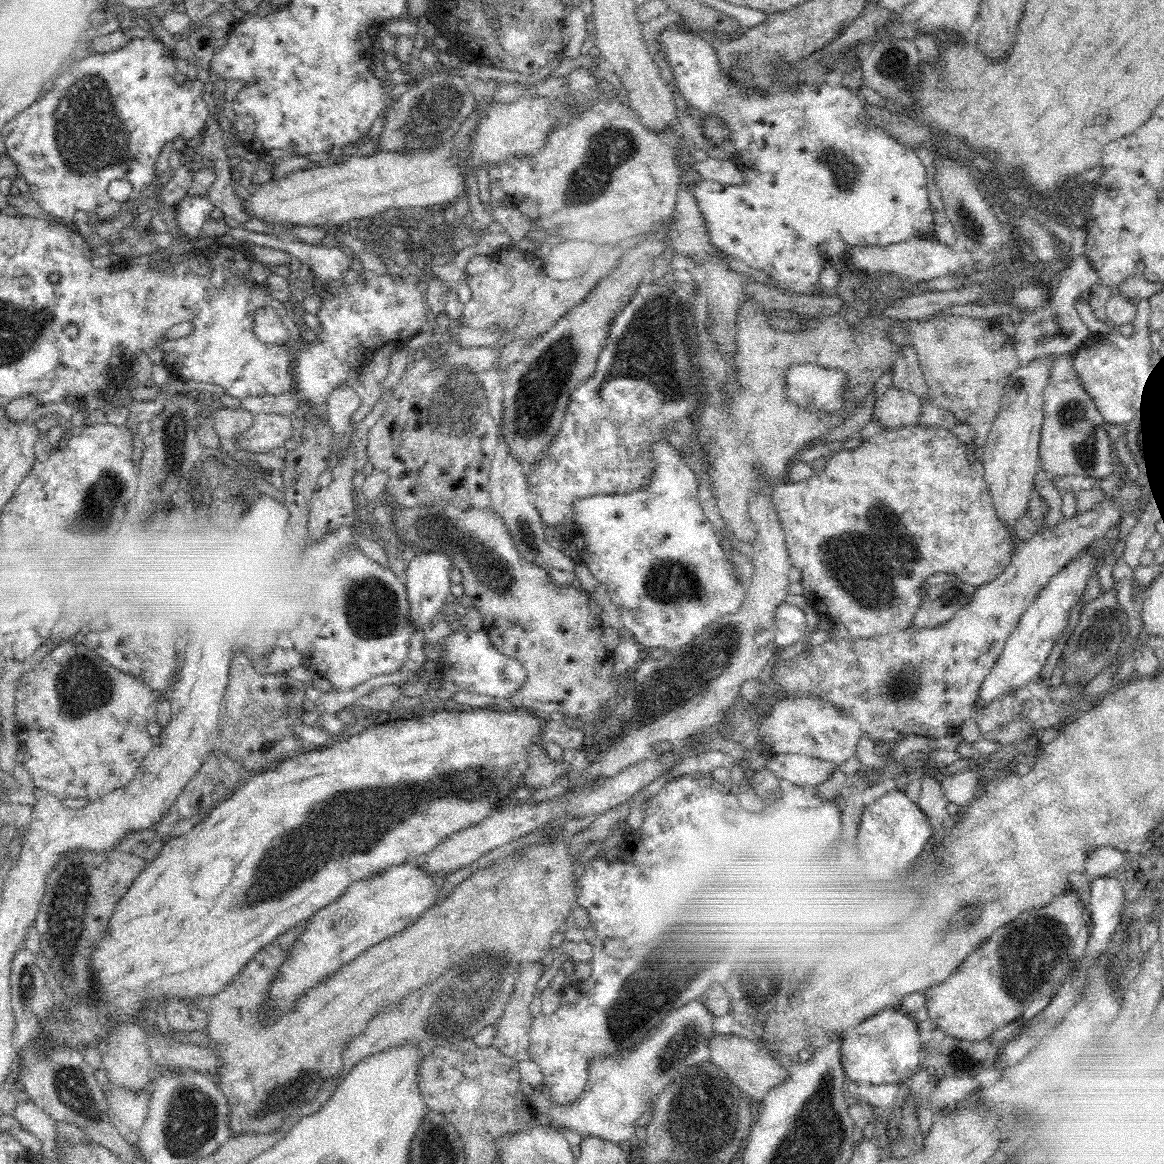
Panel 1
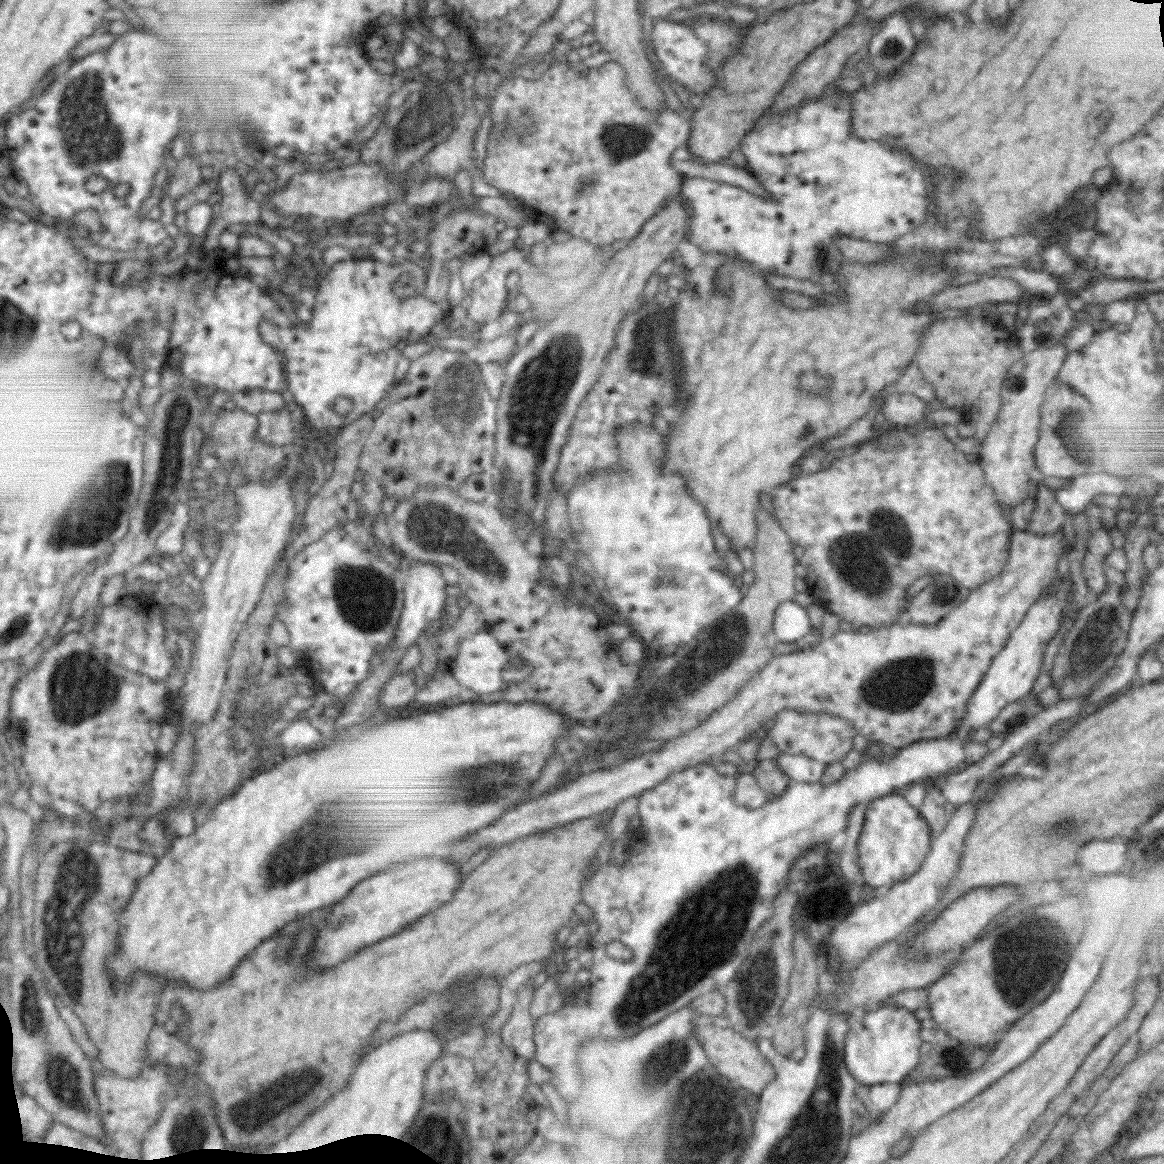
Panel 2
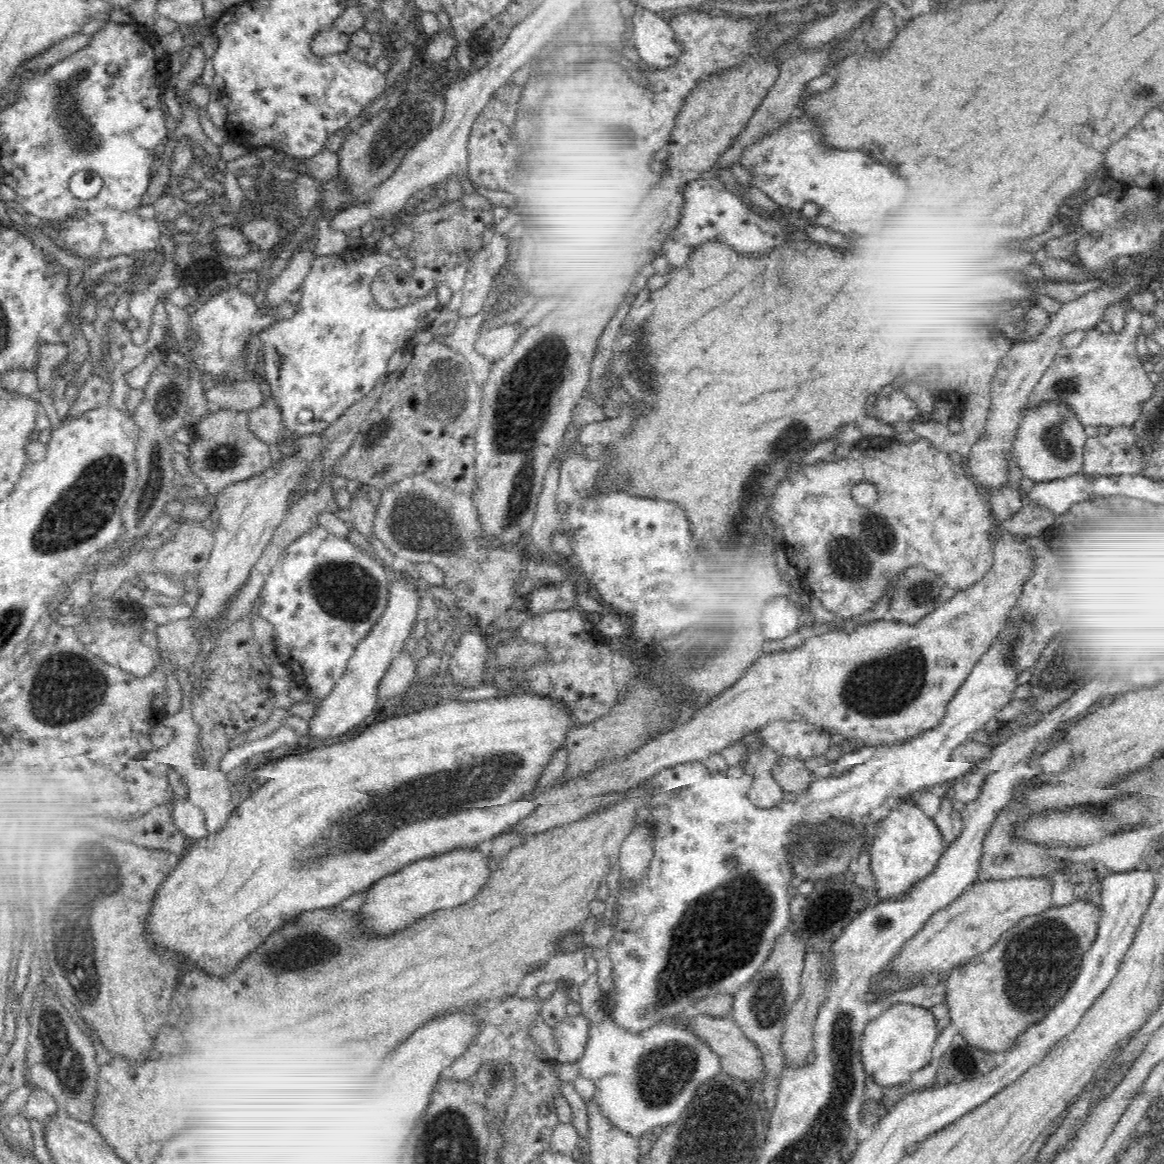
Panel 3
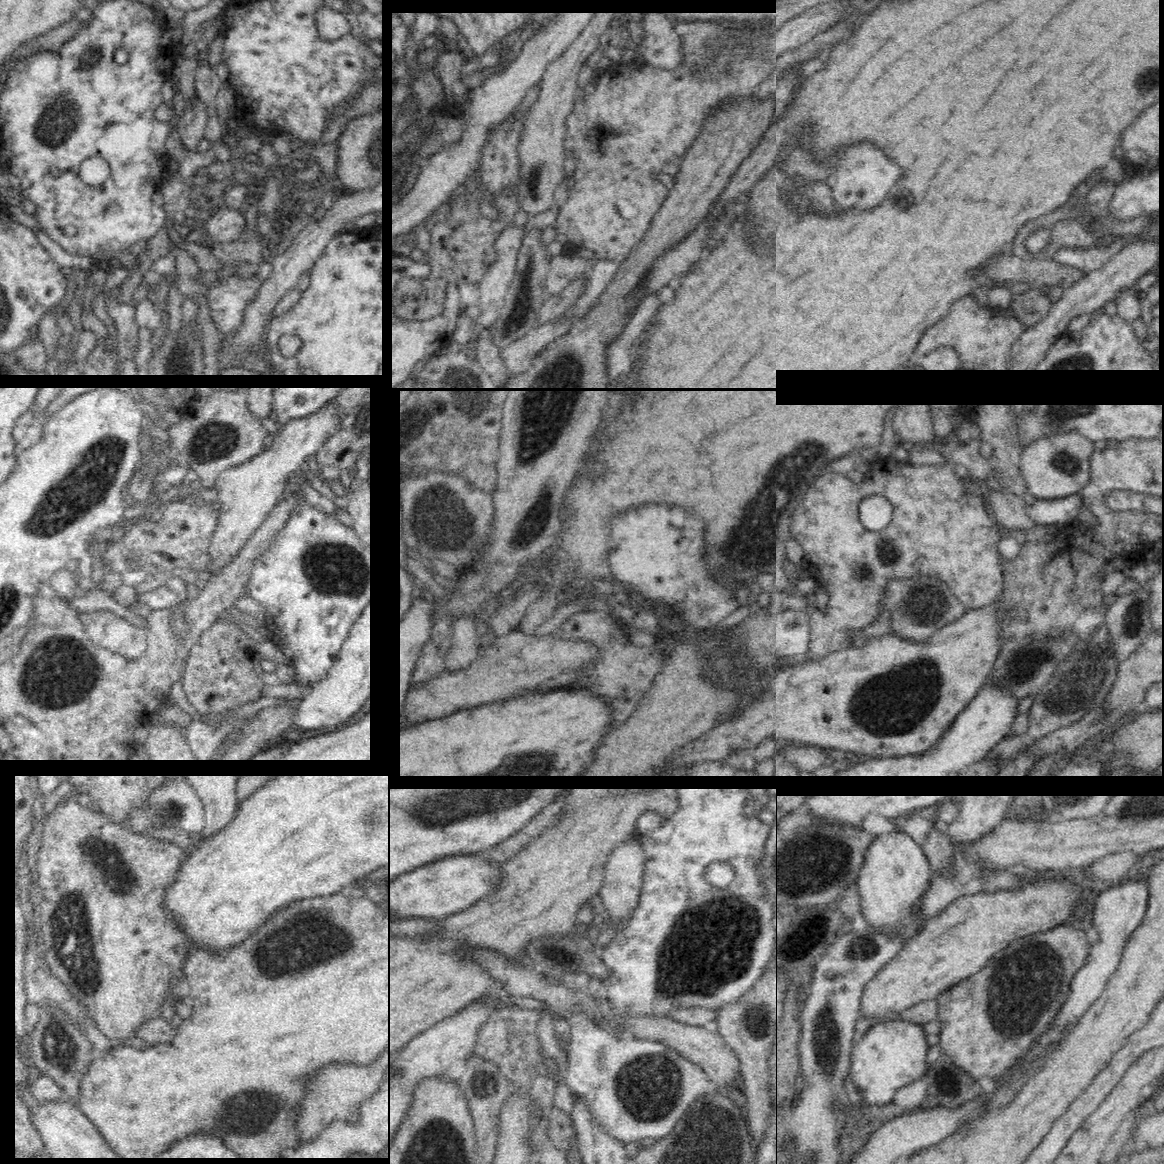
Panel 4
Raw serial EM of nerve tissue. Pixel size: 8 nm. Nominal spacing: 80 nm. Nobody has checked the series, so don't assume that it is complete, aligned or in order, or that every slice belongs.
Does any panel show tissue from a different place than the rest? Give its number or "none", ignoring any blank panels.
none

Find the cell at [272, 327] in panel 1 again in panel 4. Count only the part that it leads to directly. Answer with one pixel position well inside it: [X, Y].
[350, 325]

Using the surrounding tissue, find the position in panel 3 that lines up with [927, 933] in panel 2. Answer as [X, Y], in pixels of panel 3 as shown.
[940, 933]

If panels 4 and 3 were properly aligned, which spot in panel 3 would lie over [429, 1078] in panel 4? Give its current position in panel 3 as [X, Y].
[441, 1066]

